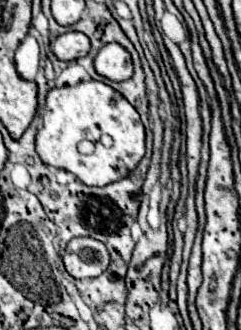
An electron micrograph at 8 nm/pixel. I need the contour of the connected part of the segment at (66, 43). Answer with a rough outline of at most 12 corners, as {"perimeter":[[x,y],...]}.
{"perimeter":[[82,32],[60,34],[50,44],[58,60],[78,60],[90,50]]}

